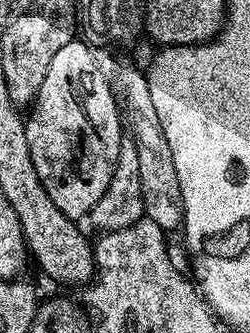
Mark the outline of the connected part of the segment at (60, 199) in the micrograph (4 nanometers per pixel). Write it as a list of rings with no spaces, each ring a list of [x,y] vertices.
[[[75,39],[51,58],[43,87],[39,87],[37,100],[31,106],[33,114],[28,114],[25,122],[31,160],[40,173],[43,187],[59,210],[74,219],[88,218],[95,203],[103,199],[103,191],[107,191],[107,181],[111,179],[111,171],[115,171],[115,163],[119,159],[119,143],[123,136],[123,114],[114,86],[110,78],[108,81],[101,74],[97,57],[92,52],[96,53],[84,40]]]

